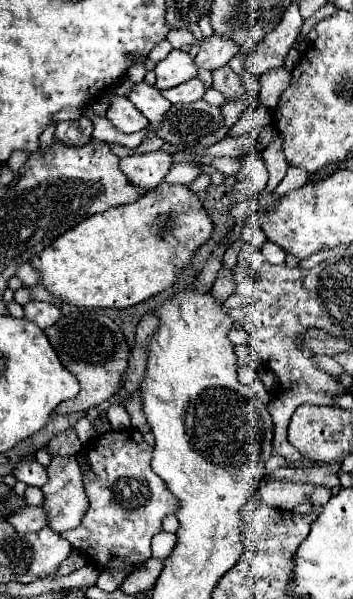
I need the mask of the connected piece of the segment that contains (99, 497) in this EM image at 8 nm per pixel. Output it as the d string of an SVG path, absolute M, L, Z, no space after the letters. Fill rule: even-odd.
M128 428L126 432L110 430L98 436L92 446L86 446L82 454L90 460L90 470L98 472L98 480L86 474L82 476L90 508L86 510L82 524L62 532L62 536L98 570L118 572L124 568L126 572L134 572L150 558L150 540L160 532L162 518L174 510L172 494L162 478L150 468L152 446L148 446L134 428Z

